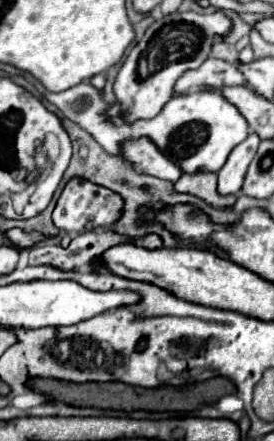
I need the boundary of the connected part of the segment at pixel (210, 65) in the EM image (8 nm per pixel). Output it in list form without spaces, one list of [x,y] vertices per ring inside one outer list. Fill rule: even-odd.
[[[207,58],[199,68],[187,70],[177,82],[175,82],[175,92],[193,92],[203,86],[235,86],[235,84],[245,84],[243,74],[237,70],[235,64],[229,64],[225,60],[217,58]]]

